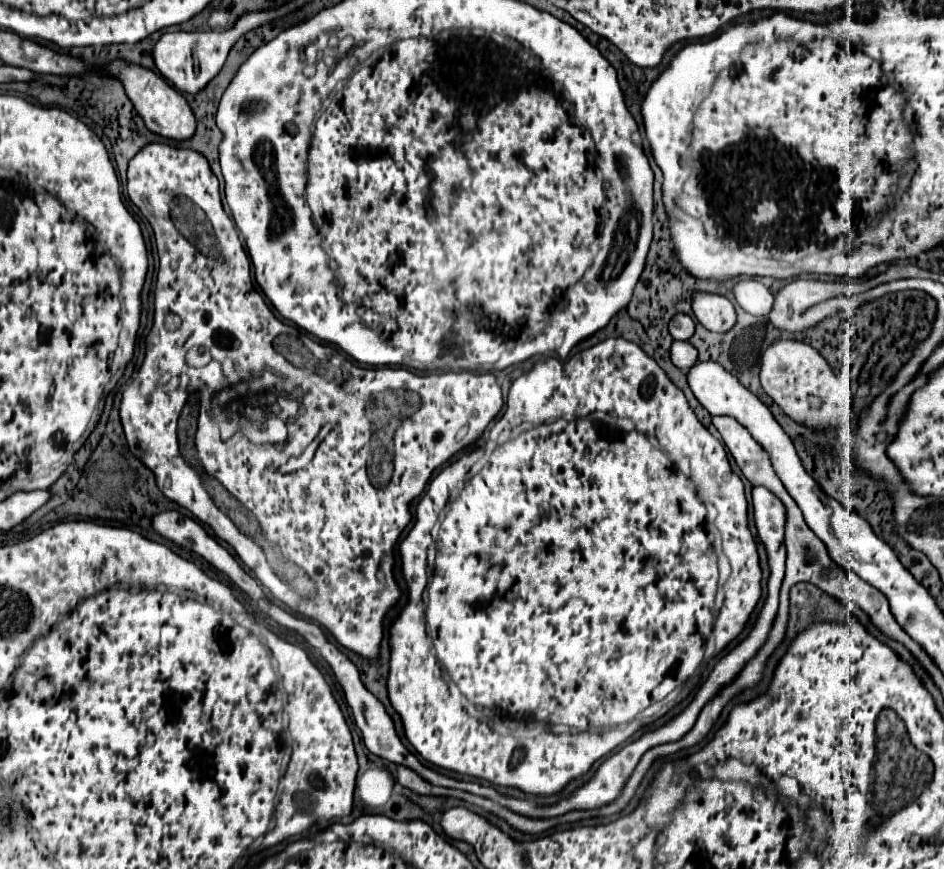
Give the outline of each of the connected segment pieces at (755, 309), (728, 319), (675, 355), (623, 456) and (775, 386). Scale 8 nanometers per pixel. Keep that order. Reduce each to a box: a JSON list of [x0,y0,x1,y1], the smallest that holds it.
[[732,277,774,315],[694,293,736,333],[670,341,698,371],[388,337,762,795],[760,339,856,447]]

